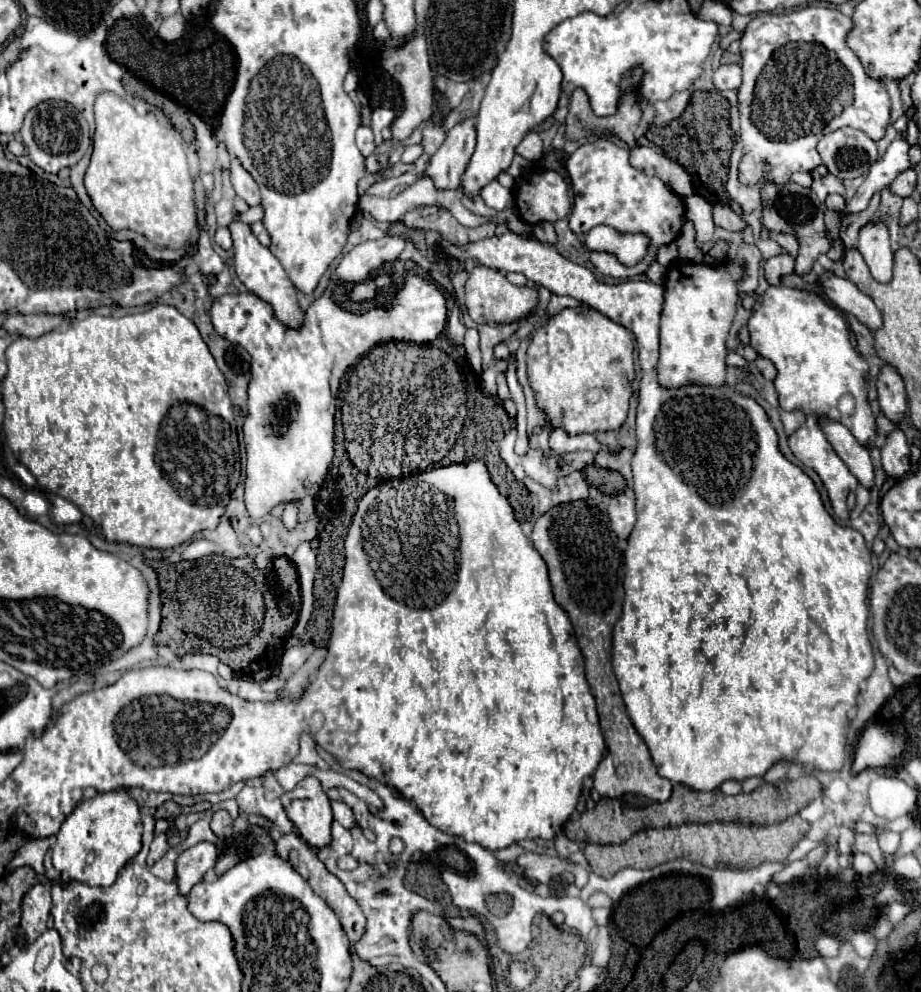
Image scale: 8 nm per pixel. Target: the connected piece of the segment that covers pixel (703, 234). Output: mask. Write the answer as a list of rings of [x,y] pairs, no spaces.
[[[690,195],[684,199],[686,205],[686,219],[694,223],[696,241],[706,243],[712,239],[714,233],[714,219],[712,219],[712,205],[704,201],[700,195]]]

